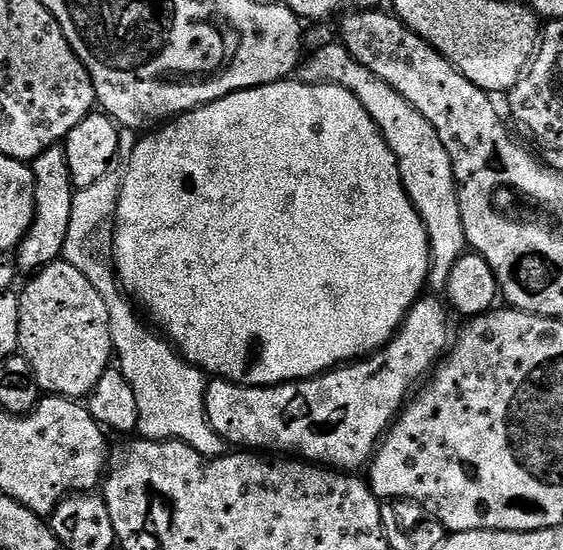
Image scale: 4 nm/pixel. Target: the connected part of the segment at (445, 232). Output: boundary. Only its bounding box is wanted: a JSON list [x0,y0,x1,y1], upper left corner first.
[296,41,468,296]

